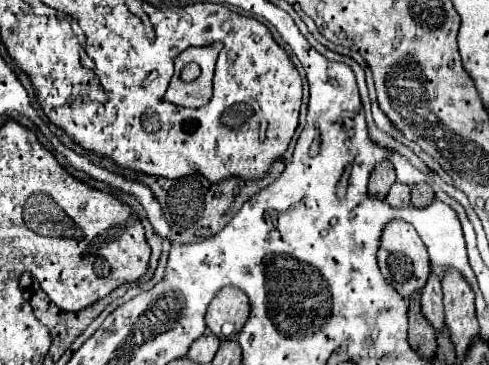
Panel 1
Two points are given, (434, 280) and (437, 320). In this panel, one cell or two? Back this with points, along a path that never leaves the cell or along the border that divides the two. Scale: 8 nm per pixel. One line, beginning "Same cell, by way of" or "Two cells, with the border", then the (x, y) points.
Same cell, by way of (429, 287), (429, 314)

